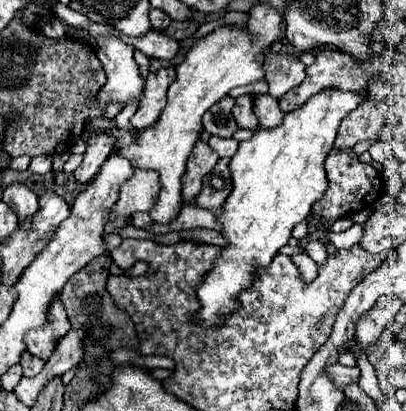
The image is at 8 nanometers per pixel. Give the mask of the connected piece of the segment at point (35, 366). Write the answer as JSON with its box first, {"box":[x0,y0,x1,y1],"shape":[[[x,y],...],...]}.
{"box":[21,351,45,377],"shape":[[[29,351],[27,353],[23,353],[23,357],[21,357],[21,367],[23,367],[23,375],[25,377],[35,377],[37,373],[41,373],[41,369],[43,369],[43,365],[45,365],[45,361],[43,359],[39,359],[39,357],[31,357],[29,355]]]}

